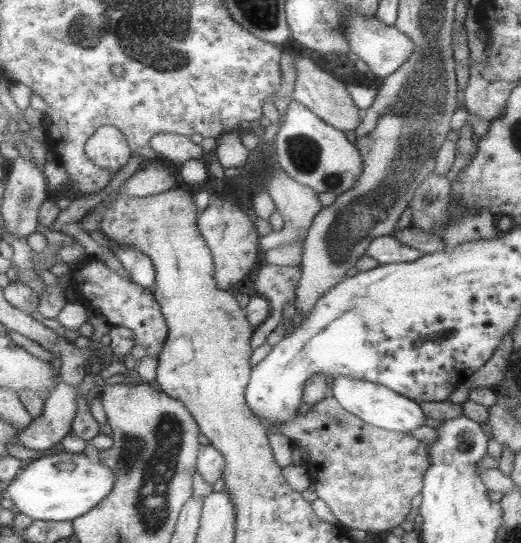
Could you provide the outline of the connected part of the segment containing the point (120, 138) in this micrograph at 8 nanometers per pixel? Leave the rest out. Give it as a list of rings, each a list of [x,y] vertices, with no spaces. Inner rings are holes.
[[[111,125],[102,126],[90,138],[86,151],[99,166],[116,172],[127,166],[131,162],[131,156],[135,155],[125,132],[118,126]]]

